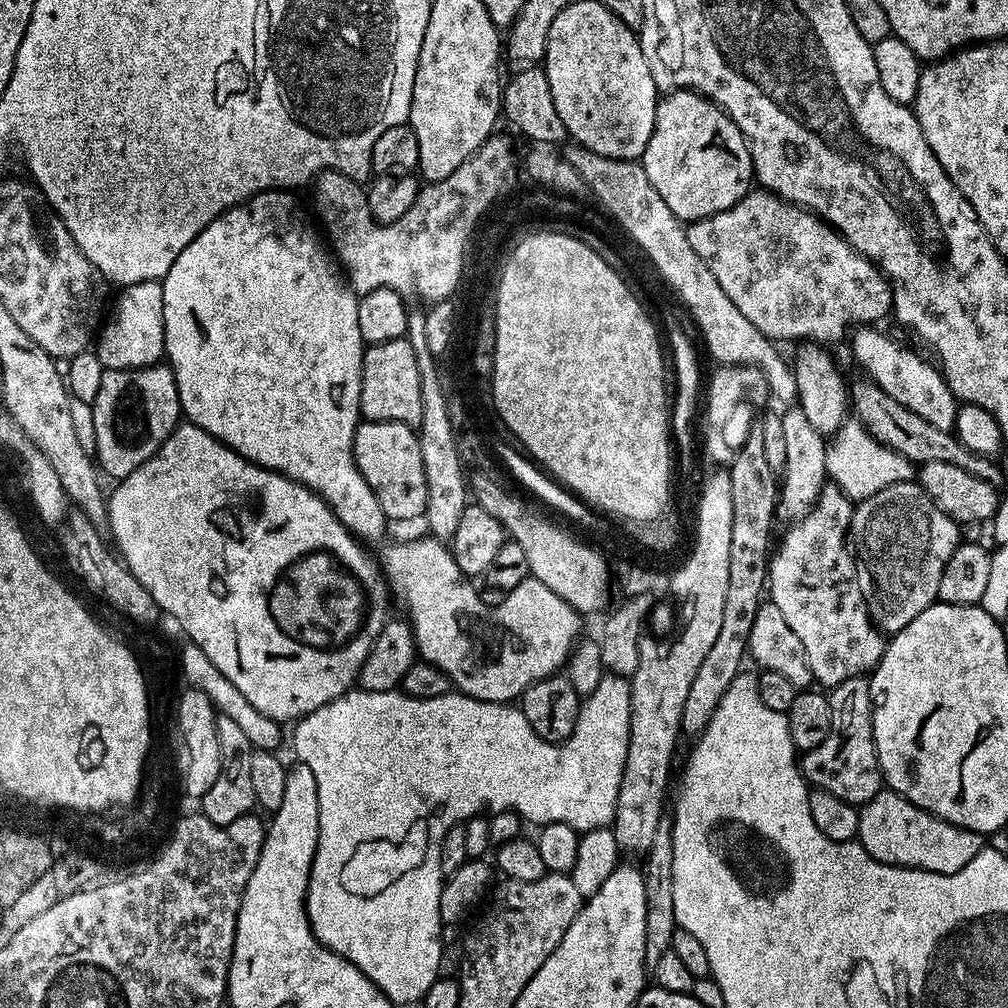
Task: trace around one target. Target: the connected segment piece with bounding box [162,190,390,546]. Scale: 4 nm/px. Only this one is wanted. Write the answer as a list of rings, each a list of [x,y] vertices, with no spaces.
[[[288,190],[259,192],[252,199],[236,205],[214,222],[210,222],[210,226],[206,226],[206,230],[202,230],[202,234],[198,234],[198,238],[194,238],[194,242],[190,242],[190,246],[186,246],[186,250],[182,250],[178,258],[174,258],[174,266],[170,266],[170,270],[162,277],[166,330],[164,355],[176,379],[180,411],[186,417],[187,423],[197,424],[199,428],[218,438],[228,448],[234,449],[251,464],[269,468],[271,472],[281,472],[291,480],[304,484],[311,492],[317,492],[330,505],[332,513],[352,531],[353,536],[359,538],[365,545],[373,546],[372,544],[378,543],[383,538],[384,531],[390,527],[390,521],[384,515],[382,506],[378,506],[378,498],[374,498],[370,482],[362,478],[354,462],[354,434],[358,425],[362,423],[360,379],[366,347],[358,330],[360,302],[357,293],[352,291],[352,285],[348,283],[341,265],[334,259],[329,245],[322,239],[317,225],[310,216],[308,221],[303,206],[292,196],[295,195]]]

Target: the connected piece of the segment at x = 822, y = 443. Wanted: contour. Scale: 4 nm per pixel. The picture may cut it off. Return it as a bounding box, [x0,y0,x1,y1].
[776,406,826,525]

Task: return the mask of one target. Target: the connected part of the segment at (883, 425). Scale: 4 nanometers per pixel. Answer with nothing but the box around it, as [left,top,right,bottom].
[850,379,1004,490]

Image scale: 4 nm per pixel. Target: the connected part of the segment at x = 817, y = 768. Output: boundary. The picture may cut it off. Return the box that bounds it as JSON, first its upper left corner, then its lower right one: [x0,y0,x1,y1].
[802,676,882,806]

